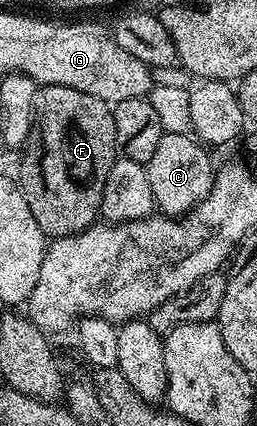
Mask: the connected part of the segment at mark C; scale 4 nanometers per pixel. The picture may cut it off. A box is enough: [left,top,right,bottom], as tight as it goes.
[144,131,216,218]

